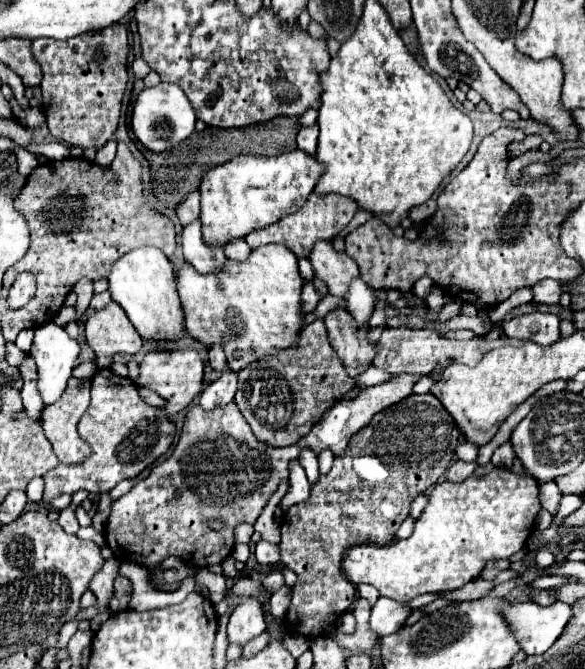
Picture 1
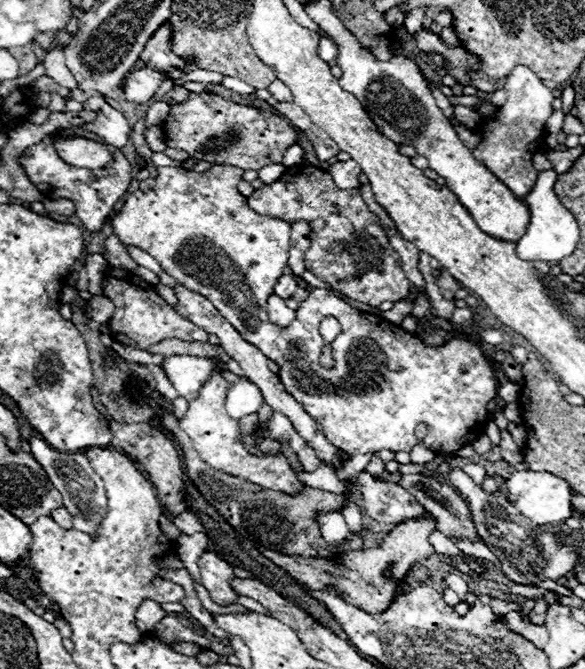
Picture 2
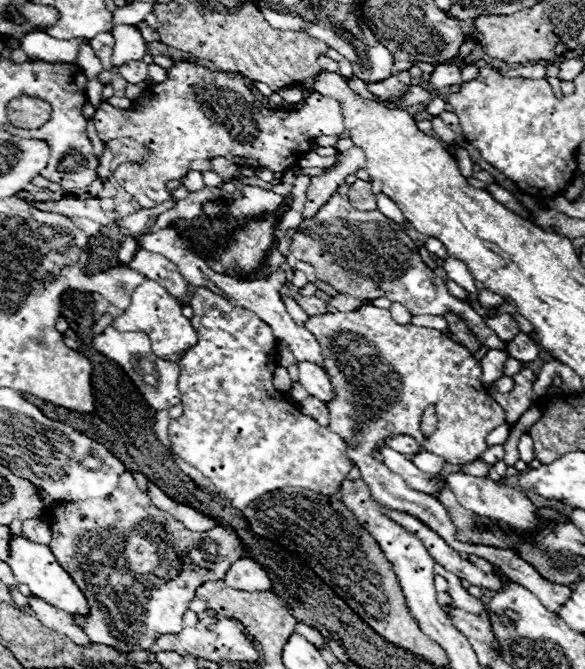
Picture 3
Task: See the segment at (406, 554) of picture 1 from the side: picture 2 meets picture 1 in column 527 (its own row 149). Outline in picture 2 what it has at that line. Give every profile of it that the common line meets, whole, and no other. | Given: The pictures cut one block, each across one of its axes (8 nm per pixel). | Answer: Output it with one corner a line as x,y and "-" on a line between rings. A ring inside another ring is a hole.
524,66
514,68
514,72
506,78
504,90
508,94
506,104
502,104
494,116
484,118
478,126
482,140
478,148
474,148
474,158
480,160
516,196
524,198
534,188
538,178
538,170
532,166
532,158
544,146
544,126
553,112
552,102
555,97
540,82
540,78

